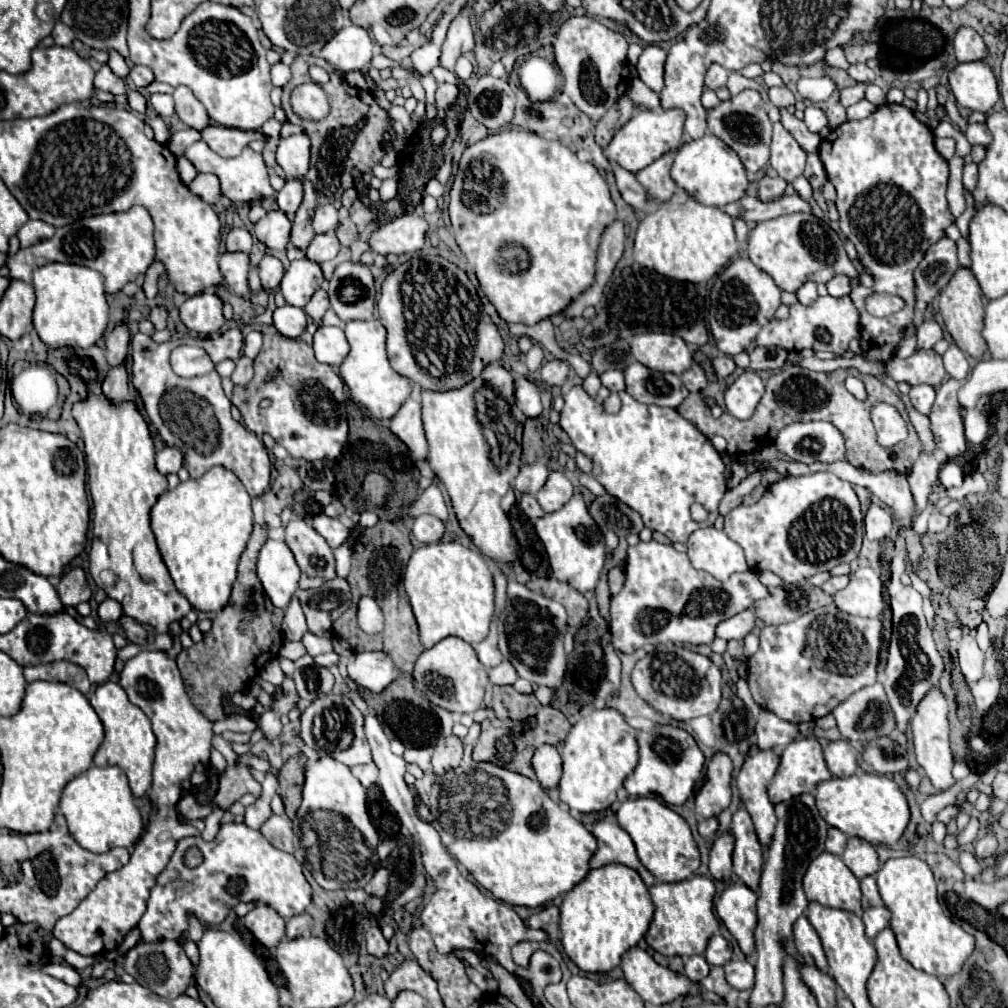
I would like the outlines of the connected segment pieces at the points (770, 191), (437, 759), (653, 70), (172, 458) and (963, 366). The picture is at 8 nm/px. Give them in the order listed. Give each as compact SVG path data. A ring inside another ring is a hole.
M778 176L778 178L762 178L758 182L758 196L762 202L770 202L776 200L784 194L786 190L786 182Z
M454 734L444 738L436 748L434 748L434 756L432 756L432 768L434 774L446 774L448 770L456 768L462 760L462 742L460 738L456 738Z
M648 44L644 48L644 52L640 54L640 58L638 58L638 64L636 64L640 80L648 88L652 88L654 92L660 92L662 86L664 86L664 80L662 80L664 60L666 60L666 50L662 50L656 44Z
M166 446L164 450L160 450L156 454L156 468L162 472L162 474L170 474L170 472L178 472L182 468L182 452L178 448L172 448L172 446Z
M954 342L950 344L950 348L948 348L946 354L944 354L944 368L946 368L946 372L948 372L952 378L958 378L958 380L966 380L966 376L968 376L968 372L970 372L966 354L964 354Z

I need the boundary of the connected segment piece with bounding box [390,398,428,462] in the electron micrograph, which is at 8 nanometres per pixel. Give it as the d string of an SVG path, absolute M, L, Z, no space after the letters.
M408 398L398 414L390 422L390 430L410 448L414 462L424 462L428 456L428 444L422 428L420 418L420 402L414 398Z

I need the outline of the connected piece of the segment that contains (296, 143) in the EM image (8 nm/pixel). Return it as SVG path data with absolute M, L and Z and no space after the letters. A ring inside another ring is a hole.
M304 132L282 138L276 150L276 162L282 170L294 178L302 178L308 172L310 160L310 140Z

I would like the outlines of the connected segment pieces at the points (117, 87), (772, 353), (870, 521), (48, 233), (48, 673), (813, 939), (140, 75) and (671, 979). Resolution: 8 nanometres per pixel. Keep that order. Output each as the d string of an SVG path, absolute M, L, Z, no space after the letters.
M104 64L104 66L96 72L94 86L96 86L98 90L104 90L104 92L126 94L126 82L124 82L122 78L118 78L118 76L108 68L108 64Z
M756 348L750 354L750 368L754 372L760 370L780 370L786 364L786 350L784 348Z
M872 502L866 516L864 516L864 530L870 540L882 540L890 536L894 528L894 518L888 508L884 508L878 502Z
M28 220L20 230L18 230L18 238L20 238L20 246L30 246L36 244L38 240L46 240L54 236L52 224L44 224L44 220Z
M56 660L56 662L48 662L48 664L38 664L38 666L24 666L24 678L28 682L34 682L34 680L66 682L66 684L74 686L76 690L80 690L82 694L86 694L90 690L90 680L88 680L84 668L80 668L78 664L68 662L68 660Z
M800 916L796 922L794 922L794 944L796 944L796 950L800 952L802 960L806 964L814 964L818 966L820 970L828 970L828 964L826 964L826 956L824 956L824 950L822 950L822 944L820 944L820 938L816 934L816 930L812 928L812 924L808 922L806 916Z
M134 66L128 74L128 78L134 82L134 86L148 86L154 80L154 72L152 70L142 70L142 66Z
M640 946L624 952L620 966L628 986L652 1004L666 1004L678 996L696 994L700 990L700 986L690 982L686 976L656 964L654 958Z

